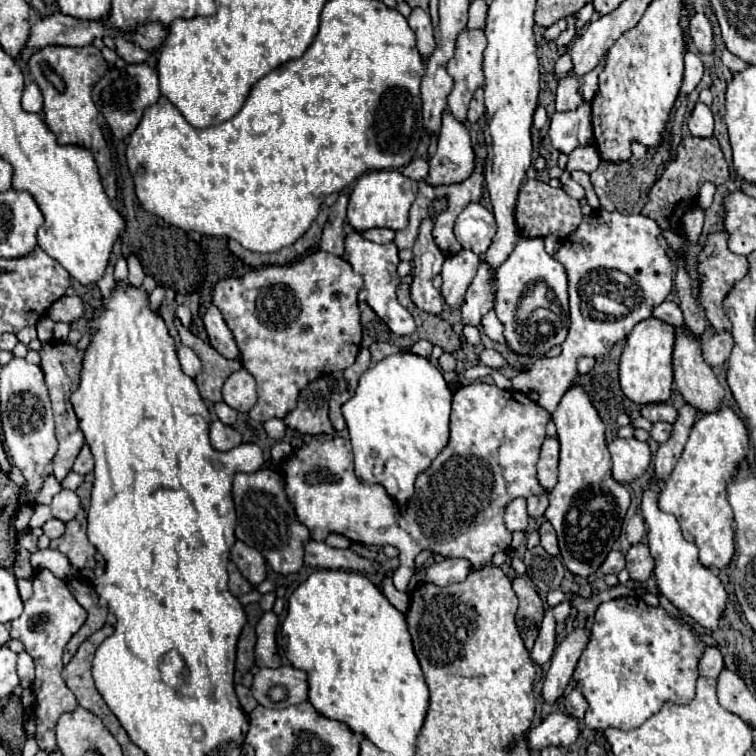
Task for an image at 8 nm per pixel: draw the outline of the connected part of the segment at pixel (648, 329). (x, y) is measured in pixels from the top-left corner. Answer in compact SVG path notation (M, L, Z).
M658 318L642 320L628 334L626 346L620 356L620 386L626 398L636 404L666 402L672 394L672 346L674 346L674 326Z

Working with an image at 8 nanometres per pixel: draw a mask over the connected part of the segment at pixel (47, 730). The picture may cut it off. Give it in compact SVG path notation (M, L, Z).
M50 570L36 572L32 598L24 602L24 612L20 614L20 618L10 622L10 636L22 640L22 644L26 646L26 652L36 662L36 680L32 684L32 692L36 694L36 704L34 704L34 714L36 714L36 724L38 724L36 744L46 754L58 752L56 738L54 738L54 728L56 728L58 718L66 712L74 712L78 706L74 694L68 690L60 674L64 668L62 664L64 646L80 630L84 622L86 622L86 610L74 600L66 582L56 578Z

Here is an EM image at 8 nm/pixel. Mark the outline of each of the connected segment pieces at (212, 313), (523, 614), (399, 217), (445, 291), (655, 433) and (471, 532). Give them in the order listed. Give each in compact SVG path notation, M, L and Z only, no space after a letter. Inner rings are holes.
M210 306L208 312L204 314L204 326L210 338L210 344L228 360L238 360L240 358L240 350L236 346L234 334L230 332L230 328L226 326L220 310L216 306Z
M528 576L514 578L514 592L520 600L518 612L516 612L516 626L524 638L524 646L532 650L534 640L538 638L538 630L544 616L544 604L540 596L536 594L532 580Z
M372 170L366 172L354 186L348 202L348 224L358 230L366 232L370 228L392 228L402 230L408 224L408 210L416 198L418 182L402 176L398 170Z
M460 250L452 256L446 256L442 264L442 298L446 304L460 308L466 284L474 278L476 268L480 266L480 256L470 250Z
M654 422L652 430L650 430L650 438L656 440L658 444L662 444L662 442L668 440L670 428L672 428L672 424L668 424L668 422Z
M484 382L462 384L452 398L448 446L436 456L432 466L418 476L416 494L406 510L398 510L380 484L370 486L356 480L352 452L340 450L340 442L348 442L346 438L312 440L294 448L294 452L282 460L278 472L284 480L288 502L294 506L298 520L310 530L312 540L324 542L328 534L336 532L364 546L396 546L400 550L400 566L392 580L396 590L404 592L412 576L414 558L422 550L444 558L466 558L472 568L478 570L490 564L496 552L510 548L512 534L502 518L506 504L518 496L528 498L546 492L536 478L536 462L546 438L548 420L550 414L522 392L500 390ZM452 510L458 514L458 522L448 526L446 520Z

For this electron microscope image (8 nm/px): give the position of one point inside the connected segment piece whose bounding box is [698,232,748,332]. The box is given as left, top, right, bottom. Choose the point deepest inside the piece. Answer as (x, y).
(720, 269)

